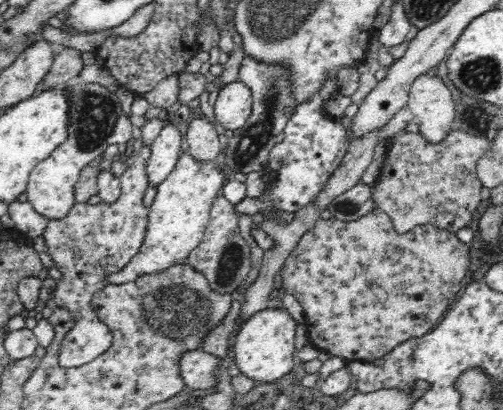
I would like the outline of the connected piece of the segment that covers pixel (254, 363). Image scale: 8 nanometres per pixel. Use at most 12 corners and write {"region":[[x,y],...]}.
{"region":[[285,308],[244,321],[235,363],[255,382],[293,369],[297,322]]}

